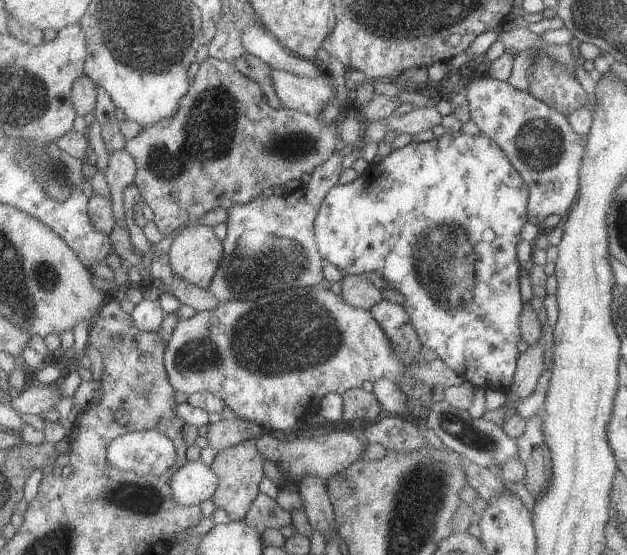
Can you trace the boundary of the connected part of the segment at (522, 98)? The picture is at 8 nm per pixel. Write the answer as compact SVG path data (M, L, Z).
M481 76L481 78L475 78L469 82L465 88L460 89L462 89L468 102L470 119L481 133L485 134L487 138L491 138L503 150L507 162L513 166L513 170L525 182L529 191L526 206L528 222L539 228L547 216L557 215L561 222L567 220L569 208L577 200L577 192L579 192L579 166L583 160L587 136L577 136L571 130L566 117L560 112L547 106L541 100L533 98L527 92L515 89L507 81L498 81L489 76Z

